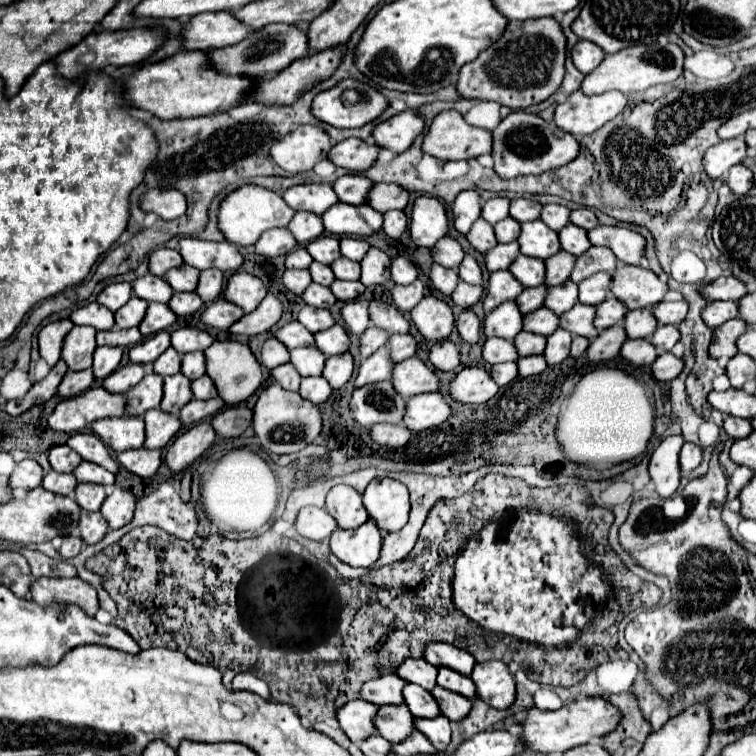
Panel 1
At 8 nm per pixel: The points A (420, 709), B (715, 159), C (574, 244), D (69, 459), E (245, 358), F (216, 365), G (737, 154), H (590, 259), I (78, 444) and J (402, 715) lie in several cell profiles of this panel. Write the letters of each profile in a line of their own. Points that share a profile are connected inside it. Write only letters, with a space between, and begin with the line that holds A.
A
B G
C
D
E F
H
I
J

